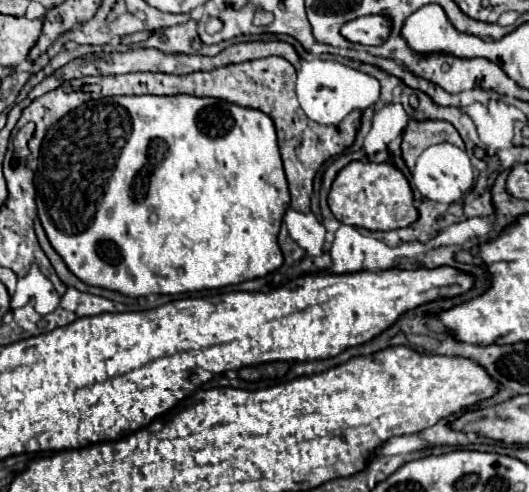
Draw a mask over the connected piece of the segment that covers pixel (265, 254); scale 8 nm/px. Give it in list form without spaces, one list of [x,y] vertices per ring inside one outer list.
[[[122,95],[122,97],[104,97],[104,99],[88,101],[78,109],[70,111],[68,115],[64,115],[62,123],[58,121],[48,129],[40,147],[34,185],[36,185],[38,217],[52,247],[64,259],[66,267],[86,285],[104,287],[128,297],[146,297],[152,293],[178,295],[178,293],[194,293],[204,289],[220,289],[250,279],[266,277],[268,273],[276,271],[284,261],[282,251],[278,247],[278,231],[282,225],[282,217],[290,205],[290,193],[276,143],[274,123],[266,113],[256,109],[246,109],[214,97],[194,97],[194,95],[174,95],[174,97]]]

